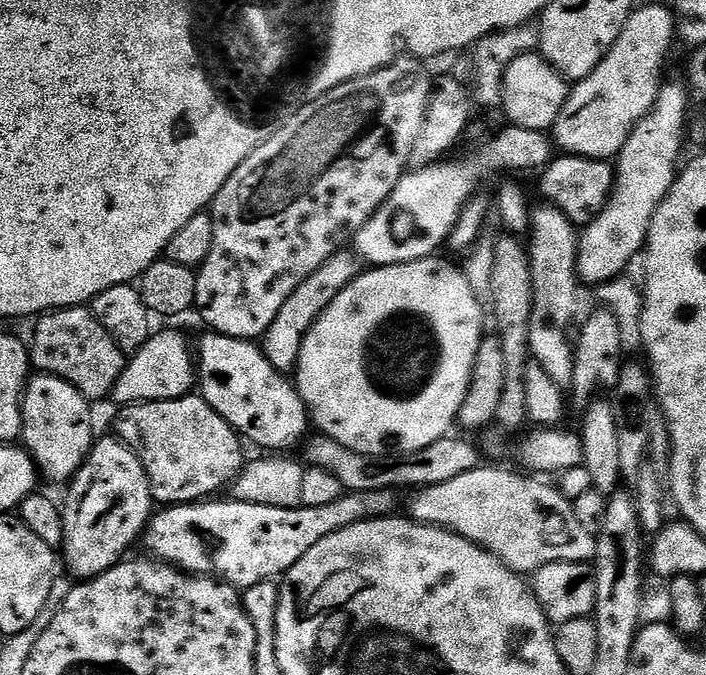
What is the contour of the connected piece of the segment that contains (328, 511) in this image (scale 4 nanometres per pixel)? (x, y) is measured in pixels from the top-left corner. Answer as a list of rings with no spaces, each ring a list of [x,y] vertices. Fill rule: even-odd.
[[[397,489],[370,490],[369,492],[345,492],[338,502],[330,502],[327,506],[301,506],[299,508],[279,508],[278,506],[258,506],[247,504],[231,498],[212,498],[207,502],[194,504],[178,504],[157,511],[149,520],[142,537],[142,544],[149,548],[155,559],[198,576],[207,576],[214,580],[223,580],[238,590],[254,586],[254,582],[276,580],[294,567],[313,546],[318,546],[322,538],[330,538],[330,534],[338,534],[338,530],[346,530],[346,526],[354,526],[363,520],[378,520],[393,515],[397,511],[400,500]]]

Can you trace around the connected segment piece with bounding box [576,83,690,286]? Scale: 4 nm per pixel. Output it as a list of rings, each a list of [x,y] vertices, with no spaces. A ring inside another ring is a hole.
[[[665,83],[661,87],[654,106],[637,122],[630,134],[630,138],[626,138],[620,155],[615,157],[616,182],[612,186],[612,197],[608,200],[608,205],[589,224],[583,225],[580,232],[580,249],[578,250],[576,270],[579,279],[585,285],[588,283],[592,284],[591,286],[599,286],[618,279],[629,271],[628,263],[639,252],[641,255],[645,251],[648,242],[648,231],[652,225],[654,214],[660,203],[668,197],[668,192],[671,190],[672,184],[677,178],[678,169],[681,167],[680,151],[684,148],[684,136],[686,140],[686,129],[690,124],[690,115],[688,116],[690,92],[683,83],[681,84]]]

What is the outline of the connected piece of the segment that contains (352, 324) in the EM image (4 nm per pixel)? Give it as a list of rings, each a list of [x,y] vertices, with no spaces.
[[[440,259],[415,260],[385,268],[373,267],[365,271],[351,284],[347,284],[342,294],[334,298],[334,302],[330,302],[330,306],[317,318],[302,342],[294,369],[294,383],[296,391],[308,408],[311,423],[315,427],[317,424],[320,427],[317,429],[323,435],[334,438],[334,442],[342,442],[342,446],[350,446],[350,450],[358,450],[358,454],[387,456],[401,452],[417,452],[449,435],[456,424],[456,415],[462,406],[462,398],[466,398],[466,390],[470,386],[478,346],[486,335],[484,329],[486,312],[480,309],[481,297],[474,290],[470,290],[470,282],[466,282],[463,271],[457,265],[455,268],[450,261]]]

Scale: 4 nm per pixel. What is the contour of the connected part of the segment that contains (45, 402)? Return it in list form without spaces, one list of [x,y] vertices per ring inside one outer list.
[[[36,374],[24,385],[24,398],[20,402],[22,414],[22,444],[36,464],[39,475],[52,484],[67,485],[76,477],[84,459],[92,450],[92,412],[90,402],[57,376]]]

